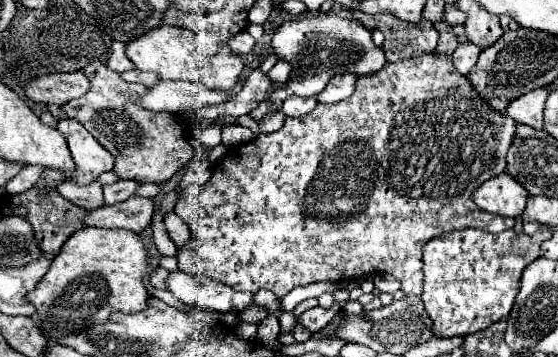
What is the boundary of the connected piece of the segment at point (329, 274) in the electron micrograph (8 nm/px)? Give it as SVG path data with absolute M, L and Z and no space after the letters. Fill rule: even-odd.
M441 31L437 47L431 53L425 53L417 59L385 63L385 67L377 73L363 75L357 79L355 93L339 103L317 103L317 107L303 117L287 117L283 127L275 133L259 135L251 143L243 143L239 147L229 147L225 157L219 159L211 169L211 179L205 185L187 187L175 205L175 213L187 223L191 229L191 241L177 251L179 269L183 273L193 273L199 277L209 277L213 281L221 281L235 291L255 293L259 289L273 291L279 299L285 297L297 285L309 285L317 281L335 281L341 279L361 279L373 273L391 273L401 281L401 289L407 295L421 295L423 289L422 247L435 235L451 233L457 229L479 229L487 233L501 233L513 229L513 219L487 215L473 201L473 191L491 177L497 177L507 171L507 151L513 143L517 123L509 115L495 111L483 97L477 95L475 87L465 75L459 75L453 67L453 51L459 41L453 31Z

